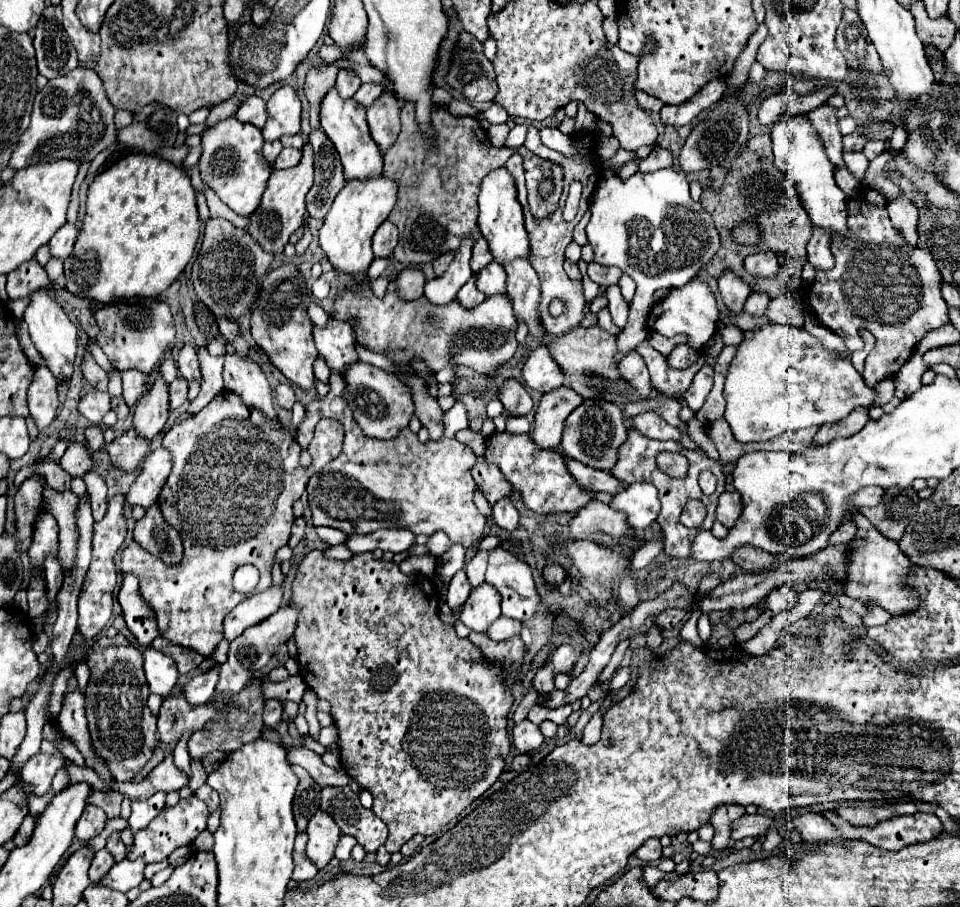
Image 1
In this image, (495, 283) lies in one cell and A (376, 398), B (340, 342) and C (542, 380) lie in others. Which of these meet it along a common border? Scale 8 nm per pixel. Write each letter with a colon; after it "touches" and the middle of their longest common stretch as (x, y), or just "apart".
A: apart
B: apart
C: apart

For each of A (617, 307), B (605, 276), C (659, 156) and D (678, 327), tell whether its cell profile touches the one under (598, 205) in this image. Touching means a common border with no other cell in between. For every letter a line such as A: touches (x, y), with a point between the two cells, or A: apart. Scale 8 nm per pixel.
A: touches (627, 317)
B: touches (609, 266)
C: touches (655, 170)
D: touches (647, 318)

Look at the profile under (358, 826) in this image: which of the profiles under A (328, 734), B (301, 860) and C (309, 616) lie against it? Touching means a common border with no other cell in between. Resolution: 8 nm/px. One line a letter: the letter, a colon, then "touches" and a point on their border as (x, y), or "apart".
A: apart
B: apart
C: touches (384, 824)

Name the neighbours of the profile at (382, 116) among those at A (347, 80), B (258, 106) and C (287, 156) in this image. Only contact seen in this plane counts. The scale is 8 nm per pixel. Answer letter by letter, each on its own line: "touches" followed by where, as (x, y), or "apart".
A: apart
B: apart
C: apart

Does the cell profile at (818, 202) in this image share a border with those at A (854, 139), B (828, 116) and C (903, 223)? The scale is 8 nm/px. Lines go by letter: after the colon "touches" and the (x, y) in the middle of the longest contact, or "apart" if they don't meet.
A: apart
B: touches (821, 140)
C: apart

